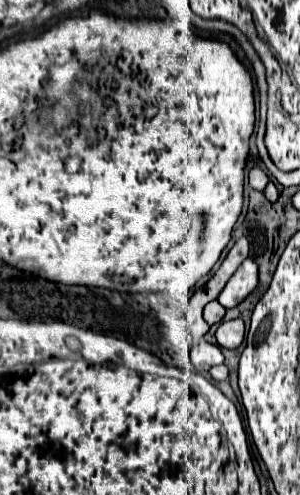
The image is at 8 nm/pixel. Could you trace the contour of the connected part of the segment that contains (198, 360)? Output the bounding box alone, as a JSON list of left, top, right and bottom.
[189,341,223,373]

